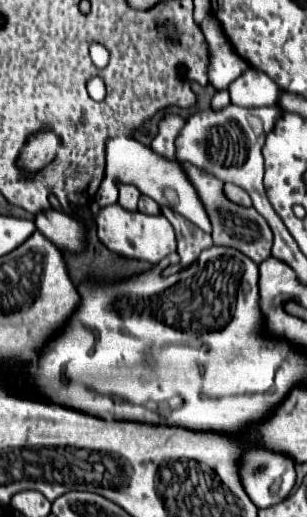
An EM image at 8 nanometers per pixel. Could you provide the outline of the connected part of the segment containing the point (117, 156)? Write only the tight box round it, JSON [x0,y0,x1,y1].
[95,137,212,234]

